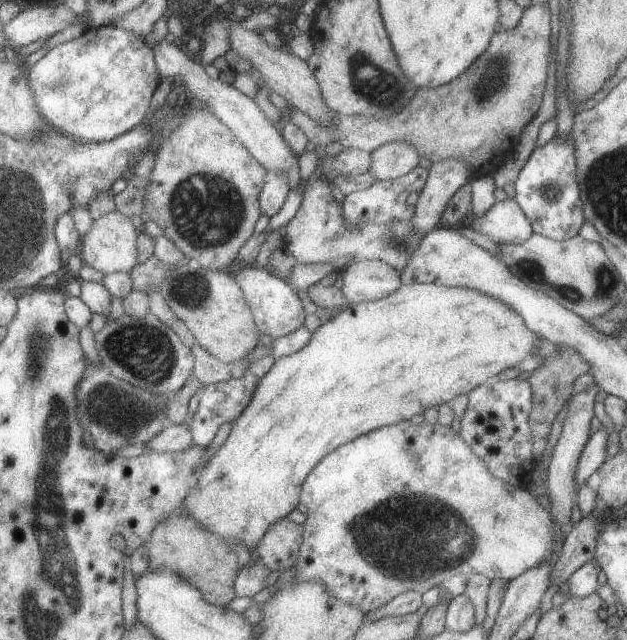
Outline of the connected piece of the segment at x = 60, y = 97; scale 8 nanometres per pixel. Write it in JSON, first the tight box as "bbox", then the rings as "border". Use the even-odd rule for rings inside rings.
{"bbox":[26,25,161,142],"border":[[[114,25],[90,27],[78,38],[49,49],[36,63],[26,68],[30,89],[46,123],[84,142],[103,142],[136,127],[150,107],[152,93],[161,79],[151,47],[130,31]]]}

